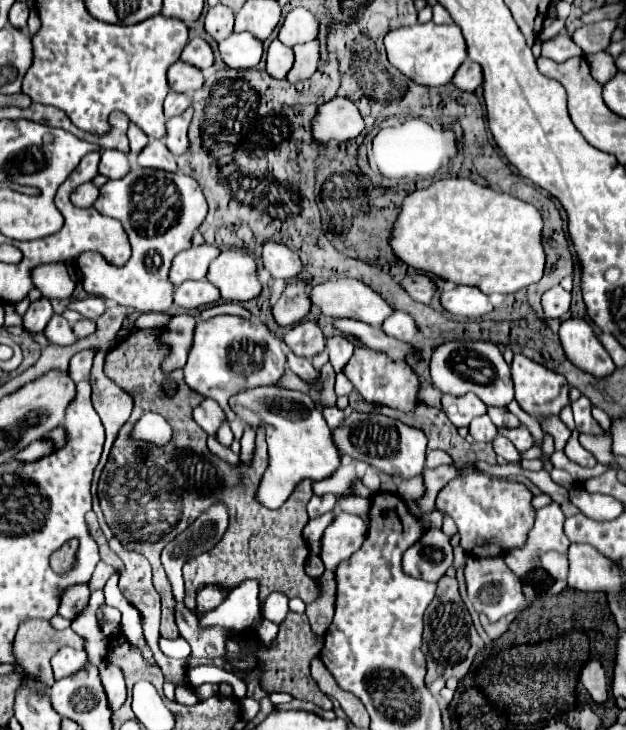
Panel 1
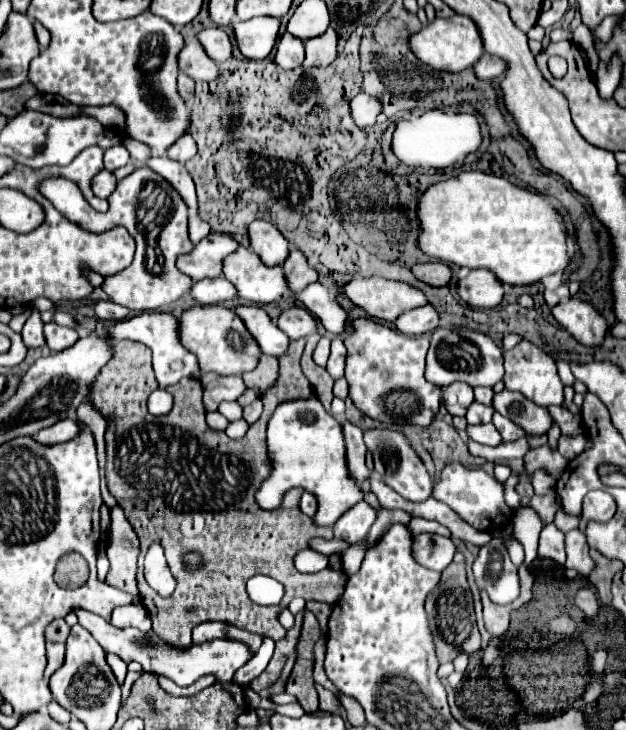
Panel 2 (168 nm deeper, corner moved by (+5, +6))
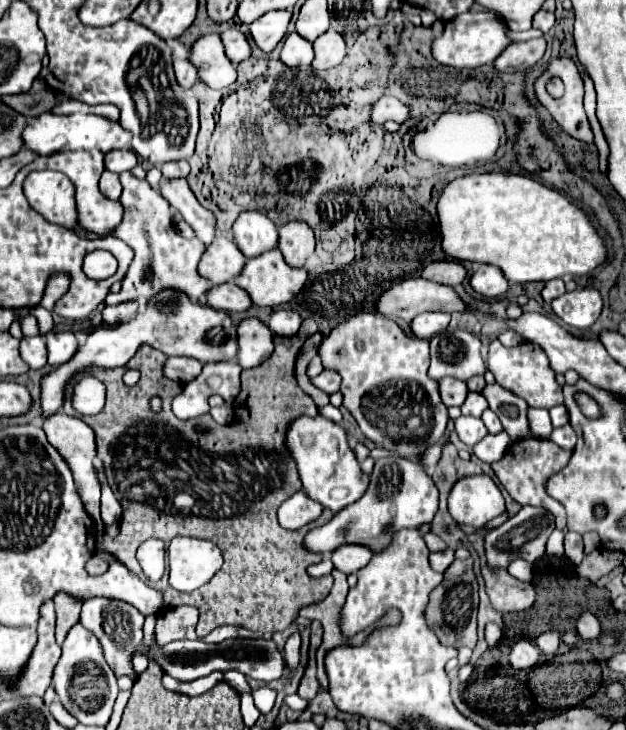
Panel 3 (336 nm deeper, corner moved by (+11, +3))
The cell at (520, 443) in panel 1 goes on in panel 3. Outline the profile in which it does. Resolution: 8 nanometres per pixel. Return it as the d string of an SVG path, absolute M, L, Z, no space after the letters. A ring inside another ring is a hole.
M487 409L487 411L481 415L481 419L483 419L483 423L485 423L485 427L487 427L487 431L489 431L491 435L497 435L497 433L503 431L499 417L497 417L491 409Z

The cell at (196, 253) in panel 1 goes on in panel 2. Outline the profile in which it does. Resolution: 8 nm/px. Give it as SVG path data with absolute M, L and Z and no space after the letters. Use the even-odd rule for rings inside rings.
M211 232L193 248L193 252L189 252L187 256L179 256L177 266L193 280L217 278L223 274L225 256L229 256L229 252L235 252L235 248L239 248L239 242L231 236Z

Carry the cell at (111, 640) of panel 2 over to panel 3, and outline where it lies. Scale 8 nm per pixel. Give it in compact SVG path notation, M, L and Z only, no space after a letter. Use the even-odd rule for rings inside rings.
M153 639L153 643L149 645L149 659L155 661L163 673L171 675L173 679L185 683L185 681L195 681L199 677L205 677L213 671L239 671L251 679L257 681L273 681L279 679L283 673L283 655L277 651L273 641L265 641L265 639L225 639L223 643L205 643L201 639L197 641L171 641L165 647L157 645L157 641Z

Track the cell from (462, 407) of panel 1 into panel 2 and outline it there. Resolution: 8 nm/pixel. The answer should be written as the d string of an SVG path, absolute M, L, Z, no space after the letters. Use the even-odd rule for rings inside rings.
M457 382L457 384L449 384L443 390L443 404L447 406L451 416L465 416L467 408L473 402L473 388L469 384Z

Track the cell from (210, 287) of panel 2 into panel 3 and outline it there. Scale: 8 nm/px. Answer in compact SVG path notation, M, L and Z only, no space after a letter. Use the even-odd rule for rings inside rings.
M233 281L223 283L223 285L213 285L207 293L207 305L213 309L221 309L221 311L247 311L253 303L249 299L249 295L239 289Z

